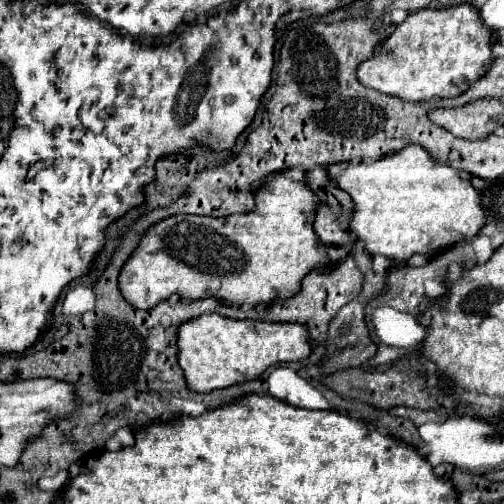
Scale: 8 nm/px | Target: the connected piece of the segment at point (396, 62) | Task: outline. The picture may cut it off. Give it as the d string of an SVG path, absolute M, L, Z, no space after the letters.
M458 4L448 8L424 8L398 24L376 54L360 64L358 80L382 94L402 100L456 98L470 88L492 64L494 32L480 20L478 8Z

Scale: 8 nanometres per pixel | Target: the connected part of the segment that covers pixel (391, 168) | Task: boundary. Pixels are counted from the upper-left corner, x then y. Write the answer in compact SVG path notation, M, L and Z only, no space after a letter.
M410 144L394 152L394 156L390 154L372 164L348 166L336 182L354 200L354 216L350 222L350 232L364 242L364 248L370 254L382 254L400 264L406 264L414 254L436 256L442 250L462 240L464 242L470 240L486 224L482 198L480 198L480 192L472 186L472 178L466 174L460 174L458 170L446 164L436 162L430 156L430 152L420 144Z

